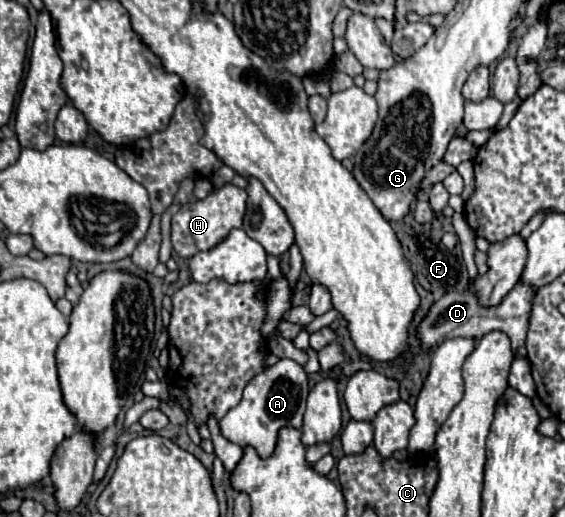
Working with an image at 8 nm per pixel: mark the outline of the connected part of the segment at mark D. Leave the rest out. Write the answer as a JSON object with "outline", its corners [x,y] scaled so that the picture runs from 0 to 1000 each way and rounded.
{"outline":[[[917,547],[896,578],[881,594],[853,598],[846,590],[846,578],[832,559],[821,567],[789,567],[775,586],[765,590],[754,617],[747,617],[740,632],[740,652],[750,671],[772,671],[789,652],[839,652],[850,656],[853,648],[867,640],[892,640],[899,644],[906,667],[910,667],[910,691],[931,691],[931,640],[935,640],[935,609],[938,609],[938,582],[945,574],[945,559]]]}

